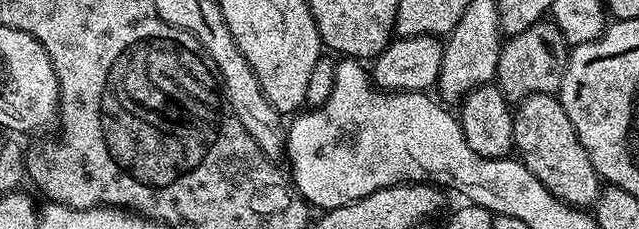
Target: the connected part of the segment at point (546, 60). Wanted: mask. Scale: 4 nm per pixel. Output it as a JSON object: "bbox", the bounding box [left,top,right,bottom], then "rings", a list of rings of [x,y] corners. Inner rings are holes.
{"bbox":[495,21,569,101],"rings":[[[540,21],[529,25],[529,29],[510,36],[500,46],[499,60],[495,70],[497,86],[511,101],[518,101],[537,93],[555,95],[567,68],[568,54],[569,44],[563,39],[561,32],[555,28],[554,23]]]}

